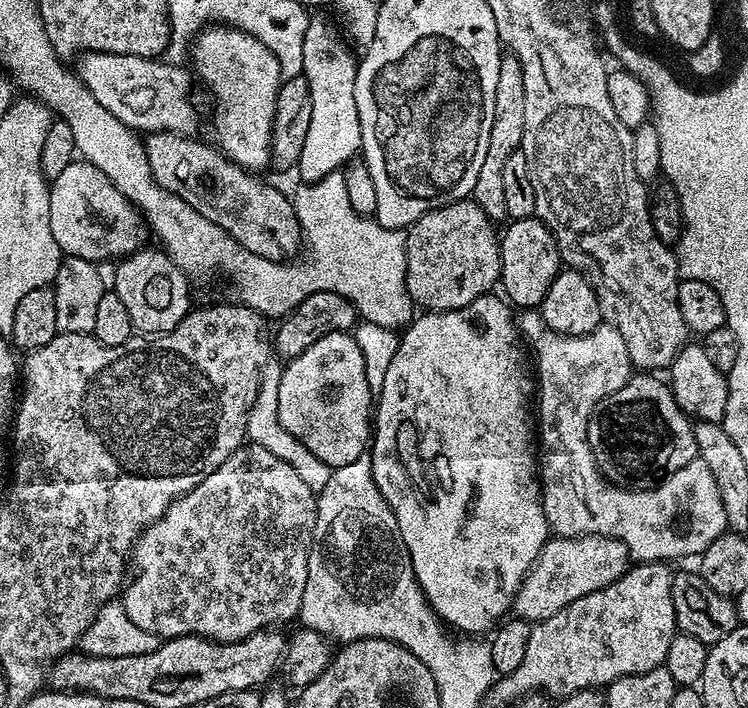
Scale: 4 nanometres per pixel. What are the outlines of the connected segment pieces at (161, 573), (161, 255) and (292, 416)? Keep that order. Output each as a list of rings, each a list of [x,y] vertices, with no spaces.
[[[251,442],[245,443],[234,454],[230,454],[230,458],[226,458],[226,462],[222,462],[222,466],[218,466],[218,470],[214,470],[214,474],[202,478],[202,482],[198,482],[198,486],[194,486],[194,490],[190,490],[184,496],[179,496],[179,498],[168,507],[166,514],[162,514],[162,518],[158,518],[151,526],[145,528],[143,534],[136,540],[136,547],[132,549],[132,555],[130,557],[131,563],[134,565],[134,572],[136,568],[136,577],[134,577],[133,580],[131,577],[131,579],[127,581],[126,587],[122,592],[122,603],[126,614],[130,618],[130,622],[134,622],[134,626],[139,626],[142,630],[150,630],[150,634],[161,638],[171,638],[173,636],[204,636],[208,640],[220,640],[225,644],[226,642],[238,642],[242,638],[246,638],[255,632],[268,630],[273,626],[284,624],[287,620],[295,621],[300,615],[302,590],[306,590],[308,551],[312,545],[312,535],[314,534],[314,526],[316,525],[316,497],[317,493],[312,492],[310,486],[306,486],[306,482],[302,482],[302,478],[298,478],[298,474],[294,474],[294,470],[290,466],[286,466],[286,462],[282,462],[282,458],[274,458],[274,454],[270,454],[270,450],[262,450],[262,446]]]
[[[145,246],[131,256],[123,257],[115,265],[116,284],[114,290],[118,298],[122,298],[126,311],[130,313],[133,329],[144,334],[159,334],[168,332],[182,318],[188,315],[189,277],[168,257],[167,251],[155,252],[152,246]]]
[[[331,332],[310,350],[283,365],[278,385],[278,418],[322,462],[333,469],[365,455],[374,427],[374,393],[367,382],[366,362],[355,335]]]

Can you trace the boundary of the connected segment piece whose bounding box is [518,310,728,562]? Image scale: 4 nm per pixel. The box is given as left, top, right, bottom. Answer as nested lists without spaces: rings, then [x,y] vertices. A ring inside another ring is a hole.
[[[524,310],[519,313],[518,327],[525,337],[532,339],[532,348],[536,351],[536,360],[534,356],[534,376],[538,381],[538,475],[540,478],[540,487],[544,497],[544,513],[549,529],[558,536],[609,536],[626,546],[629,557],[636,562],[673,562],[680,560],[683,556],[699,557],[708,547],[716,541],[719,536],[724,535],[728,528],[726,522],[726,510],[722,510],[722,498],[718,494],[718,482],[714,482],[714,474],[710,474],[710,466],[702,459],[691,460],[686,466],[674,468],[663,480],[655,485],[653,492],[635,492],[632,486],[621,486],[606,478],[602,471],[598,457],[593,452],[588,441],[588,419],[592,417],[592,411],[597,408],[601,400],[605,400],[614,390],[618,390],[634,374],[634,365],[630,358],[630,350],[626,350],[626,338],[617,328],[604,322],[590,334],[585,336],[563,336],[546,326],[544,319],[540,317],[539,311]]]

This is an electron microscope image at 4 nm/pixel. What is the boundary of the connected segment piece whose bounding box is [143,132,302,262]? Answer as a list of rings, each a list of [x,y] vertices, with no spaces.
[[[153,132],[143,141],[144,153],[156,181],[182,198],[182,202],[194,206],[202,218],[210,218],[210,222],[225,228],[243,248],[250,250],[250,254],[267,260],[291,261],[302,244],[295,203],[289,197],[287,200],[278,189],[267,188],[259,175],[249,172],[223,151],[220,153],[192,139],[196,138],[179,132]]]

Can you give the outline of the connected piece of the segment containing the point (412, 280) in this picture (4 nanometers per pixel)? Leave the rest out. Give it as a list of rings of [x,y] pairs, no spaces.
[[[459,200],[453,204],[442,206],[438,210],[430,210],[411,225],[405,233],[407,246],[407,292],[413,303],[425,311],[445,312],[458,310],[474,298],[489,295],[492,287],[497,287],[500,279],[500,236],[495,232],[493,221],[478,206],[475,200]]]

